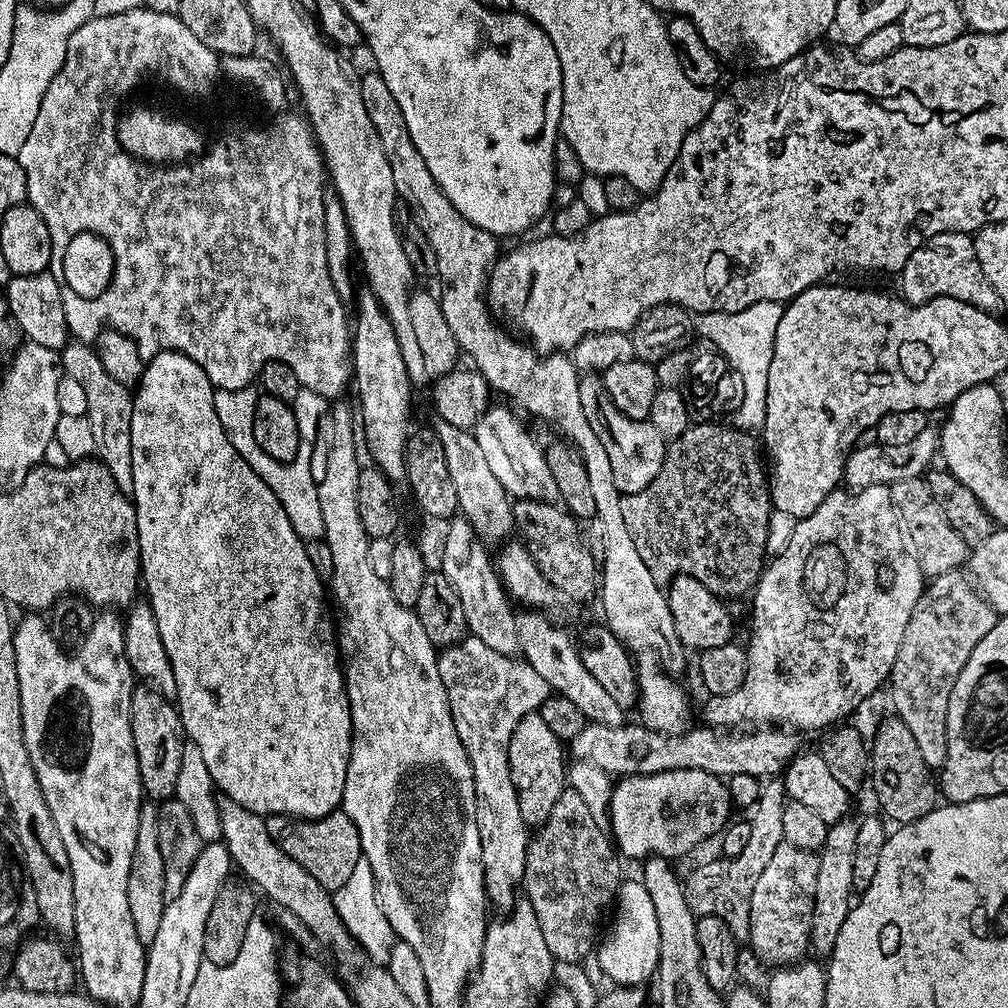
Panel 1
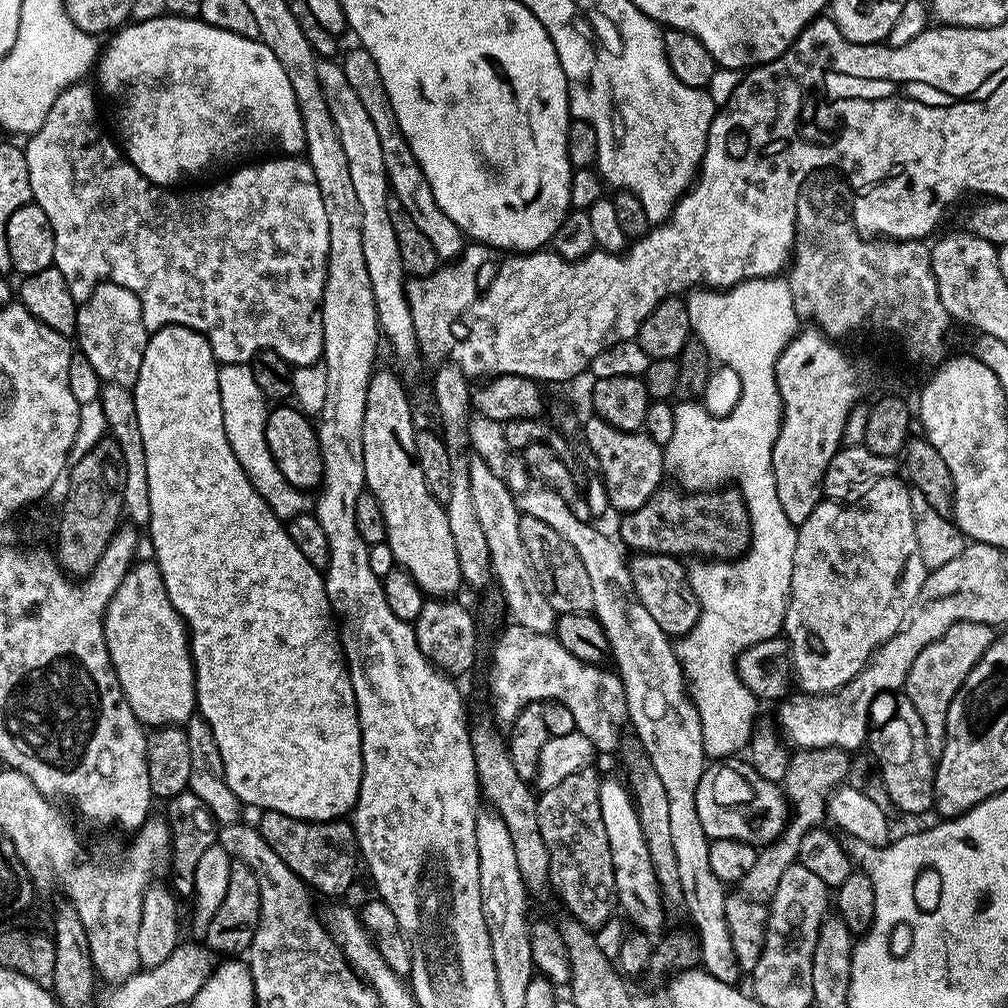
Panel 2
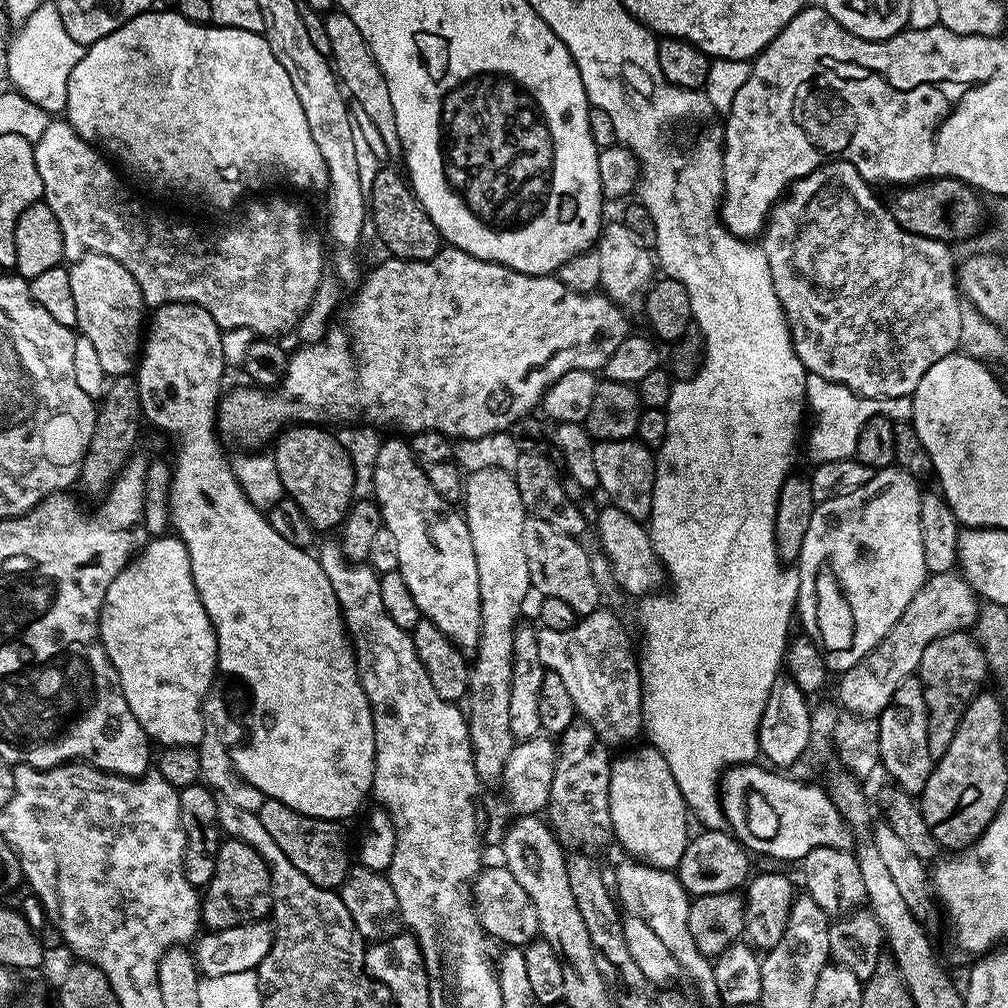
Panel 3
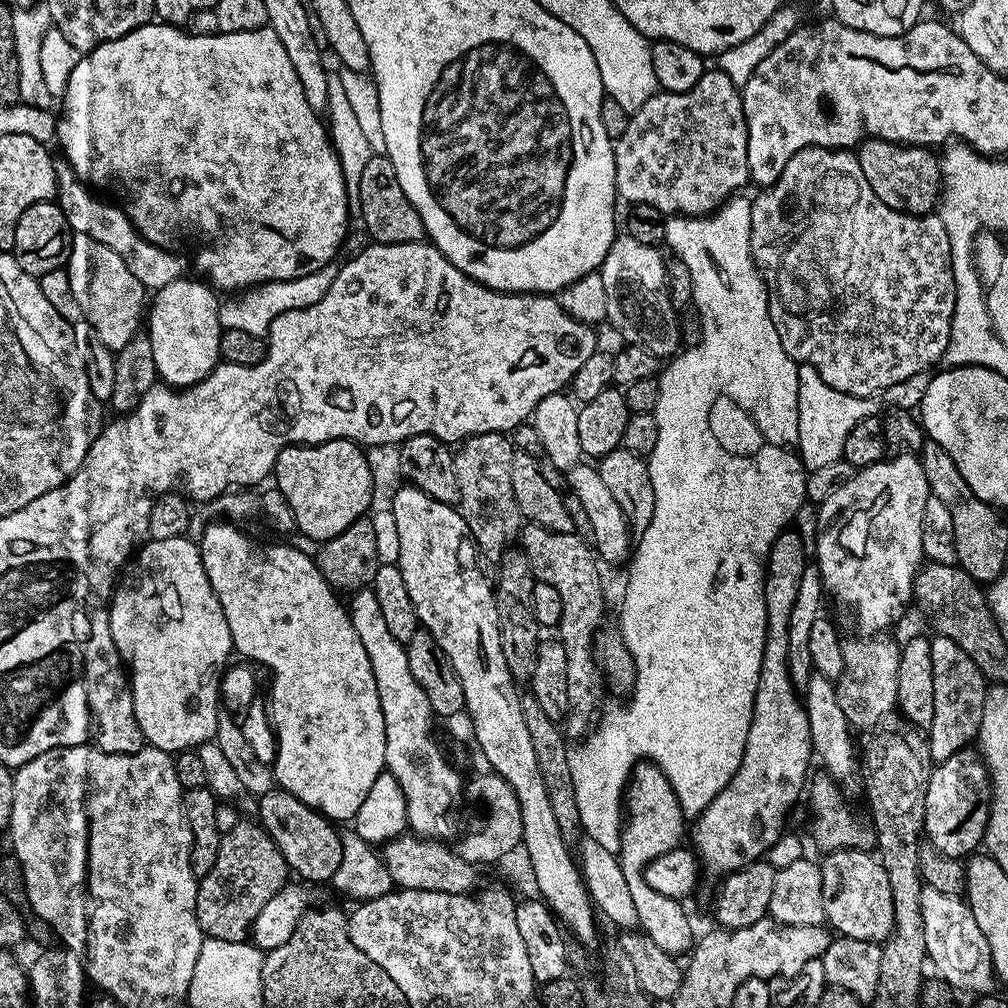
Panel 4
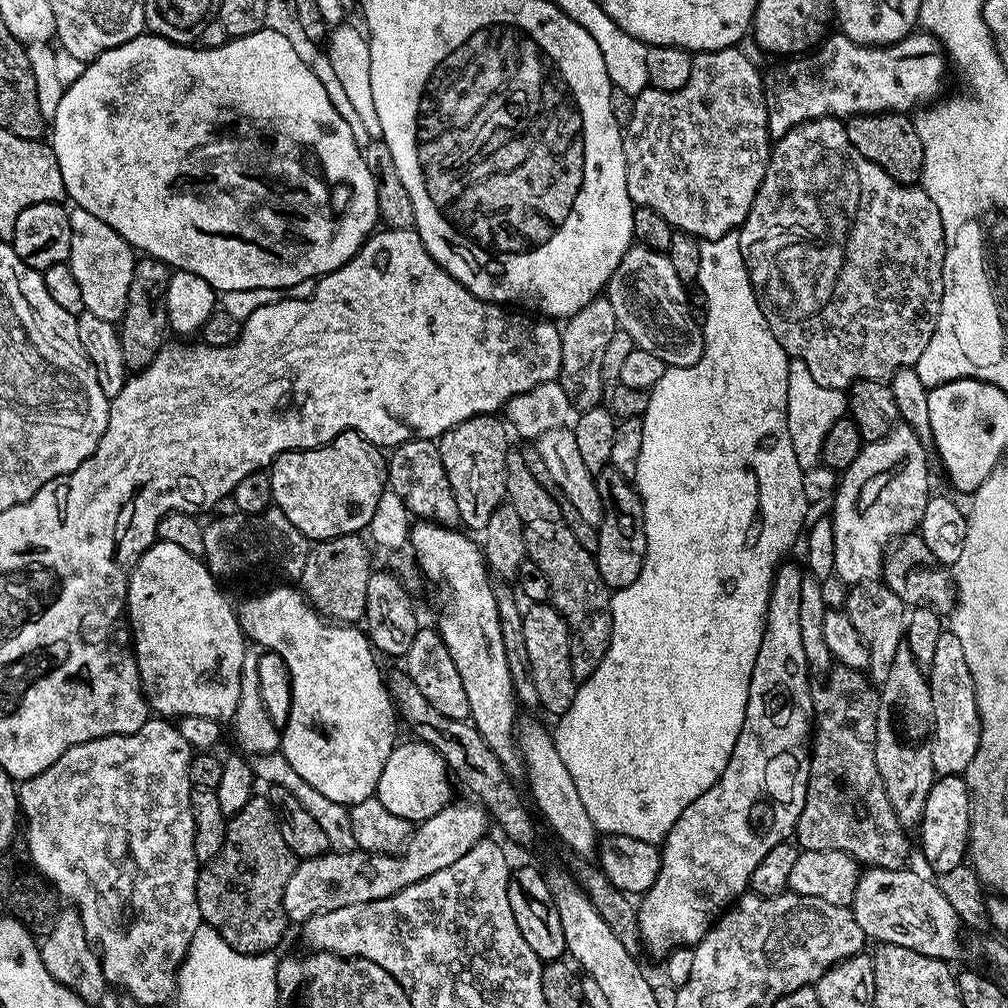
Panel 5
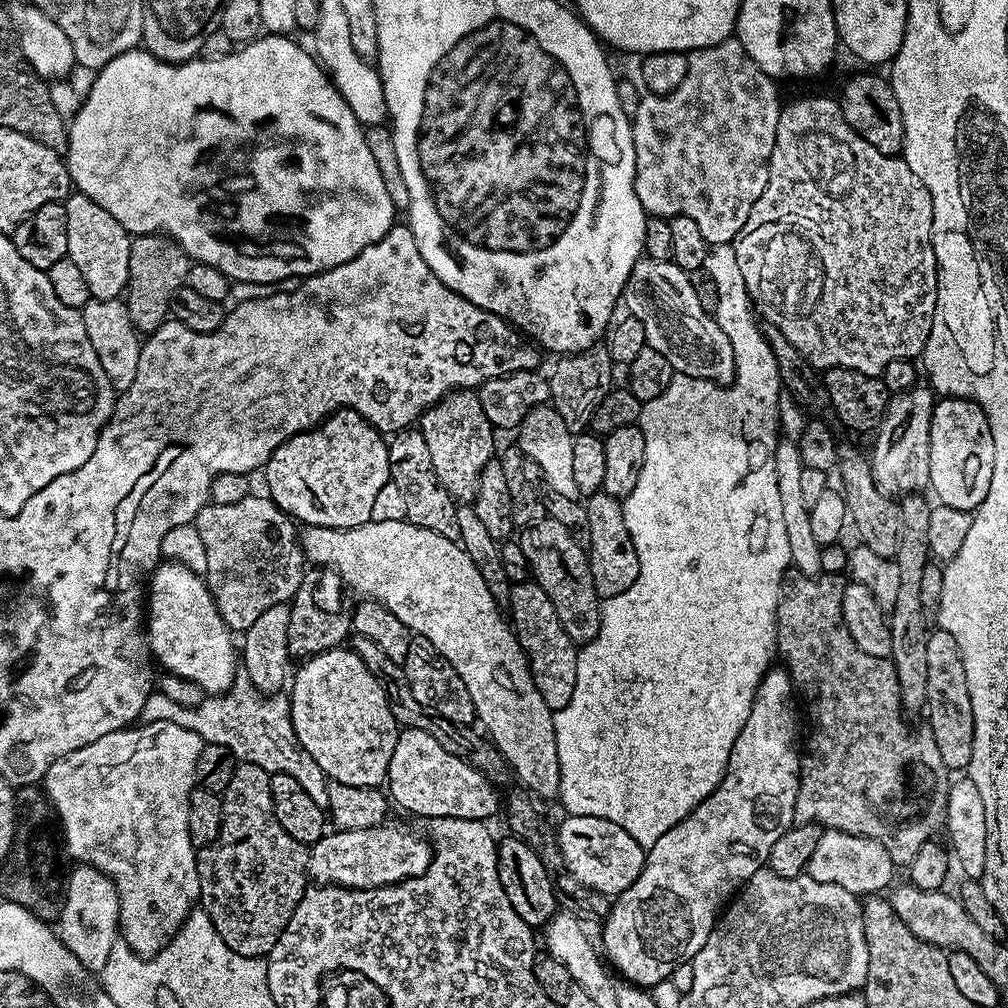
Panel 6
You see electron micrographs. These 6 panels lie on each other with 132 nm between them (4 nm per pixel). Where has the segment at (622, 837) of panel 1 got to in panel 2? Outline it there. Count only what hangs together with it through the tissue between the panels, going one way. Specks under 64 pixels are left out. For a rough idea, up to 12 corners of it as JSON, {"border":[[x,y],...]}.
{"border":[[740,758],[712,762],[696,787],[709,841],[777,840],[790,805]]}

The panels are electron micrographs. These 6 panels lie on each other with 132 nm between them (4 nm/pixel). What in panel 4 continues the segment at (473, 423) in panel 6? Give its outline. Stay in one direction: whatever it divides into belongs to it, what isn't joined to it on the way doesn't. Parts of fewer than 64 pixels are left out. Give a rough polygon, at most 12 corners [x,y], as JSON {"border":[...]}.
{"border":[[503,432],[455,453],[458,511],[485,561],[522,531]]}

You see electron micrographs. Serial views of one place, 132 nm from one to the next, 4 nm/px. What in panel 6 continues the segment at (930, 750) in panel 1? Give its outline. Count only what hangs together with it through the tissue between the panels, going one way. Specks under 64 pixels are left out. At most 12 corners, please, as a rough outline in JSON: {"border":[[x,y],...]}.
{"border":[[954,634],[926,642],[927,727],[950,770],[974,754],[974,706]]}

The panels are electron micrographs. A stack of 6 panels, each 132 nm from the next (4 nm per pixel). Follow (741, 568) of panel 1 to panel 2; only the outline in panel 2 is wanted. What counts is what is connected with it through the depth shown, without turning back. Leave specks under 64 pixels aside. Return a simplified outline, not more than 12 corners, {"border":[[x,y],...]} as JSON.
{"border":[[661,486],[623,513],[633,553],[734,560],[752,540],[735,487]]}

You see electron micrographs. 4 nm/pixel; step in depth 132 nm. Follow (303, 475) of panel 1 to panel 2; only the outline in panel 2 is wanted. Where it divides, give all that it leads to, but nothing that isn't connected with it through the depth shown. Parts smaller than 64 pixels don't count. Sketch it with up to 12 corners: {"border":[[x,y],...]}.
{"border":[[251,382],[221,383],[230,450],[287,522],[310,500],[278,470],[264,427],[270,404]]}

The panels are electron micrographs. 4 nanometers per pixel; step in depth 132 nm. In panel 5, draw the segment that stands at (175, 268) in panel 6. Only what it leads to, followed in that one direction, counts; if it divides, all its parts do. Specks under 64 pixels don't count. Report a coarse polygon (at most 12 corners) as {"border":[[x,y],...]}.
{"border":[[140,258],[118,322],[122,362],[146,370],[166,343],[173,269]]}

